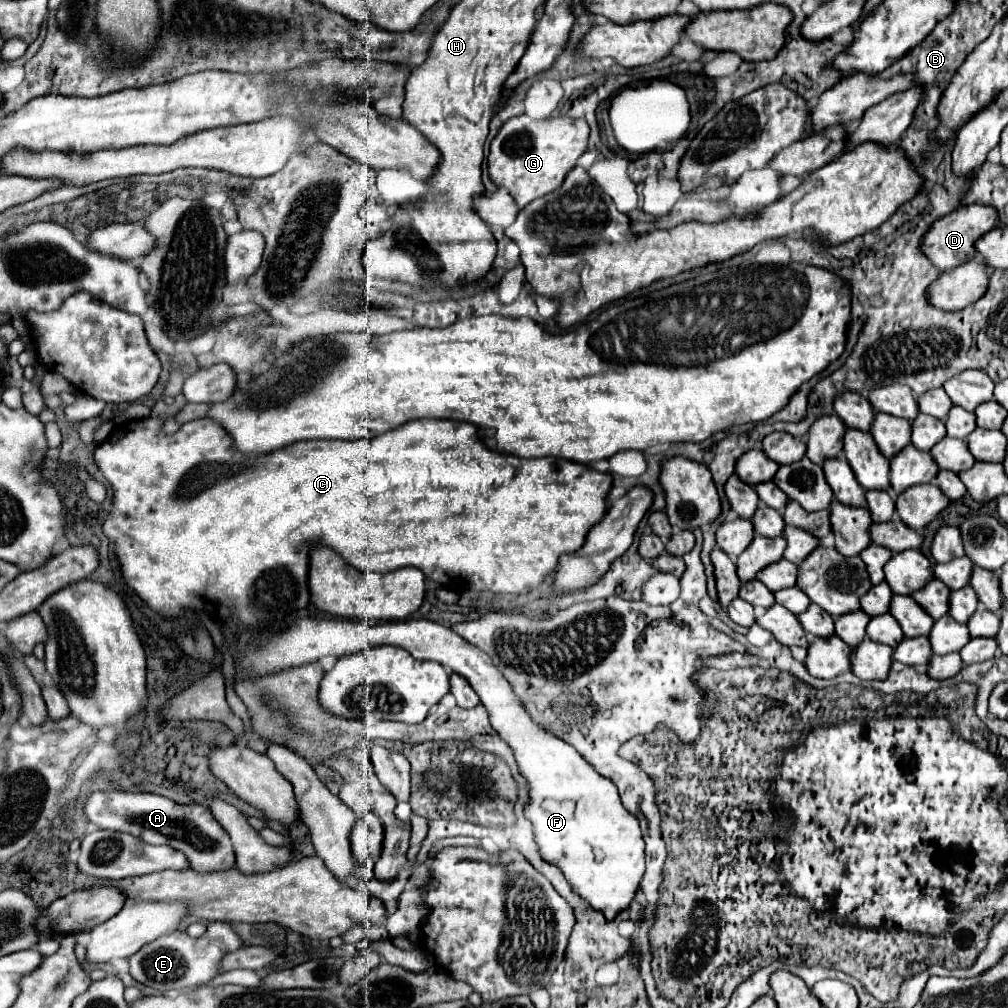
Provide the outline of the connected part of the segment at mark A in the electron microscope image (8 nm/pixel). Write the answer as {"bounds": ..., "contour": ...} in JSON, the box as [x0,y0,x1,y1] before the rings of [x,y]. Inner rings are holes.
{"bounds":[85,790,235,872],"contour":[[[113,790],[93,792],[85,802],[85,814],[97,828],[127,832],[151,844],[173,846],[189,858],[191,868],[197,872],[217,872],[235,866],[235,850],[229,834],[211,816],[211,810],[201,804],[183,806],[159,794]]]}

